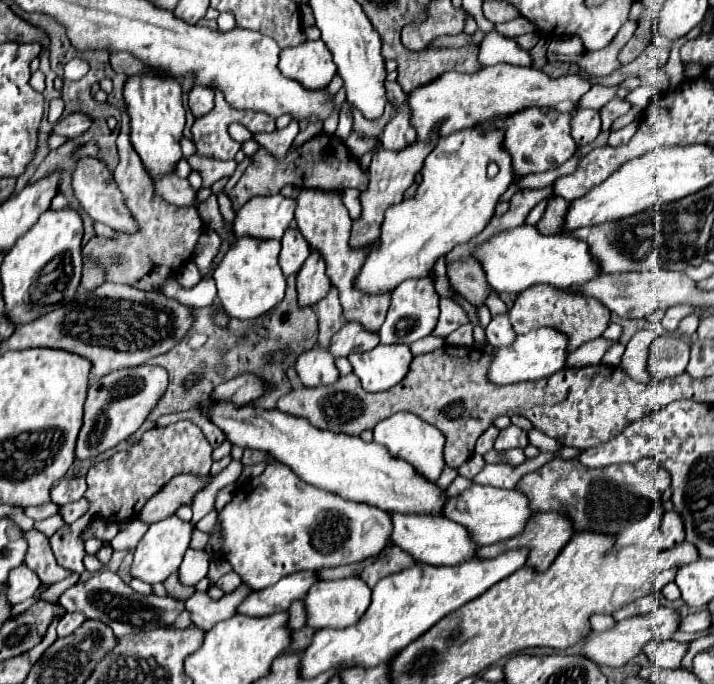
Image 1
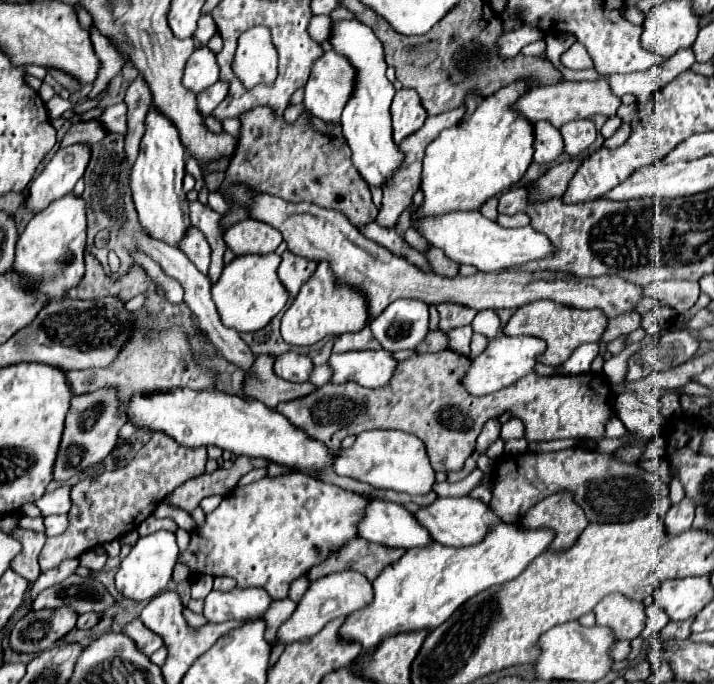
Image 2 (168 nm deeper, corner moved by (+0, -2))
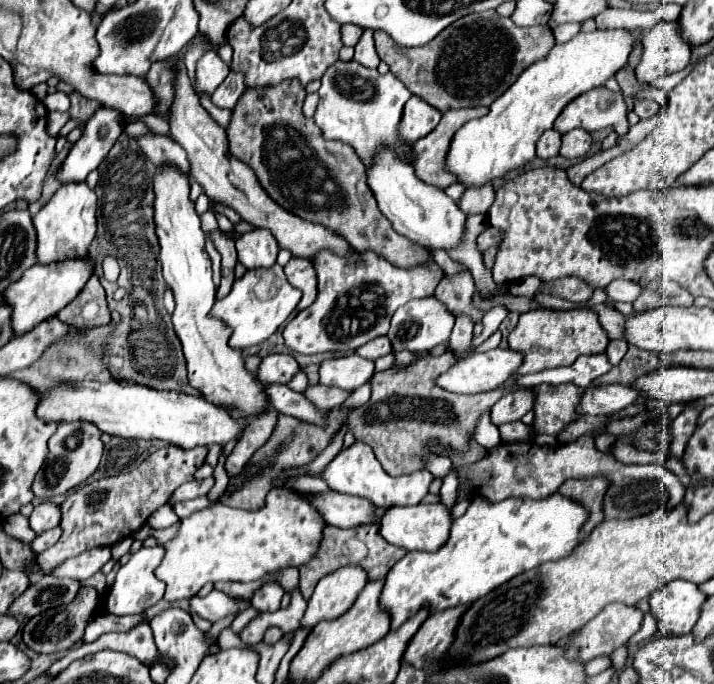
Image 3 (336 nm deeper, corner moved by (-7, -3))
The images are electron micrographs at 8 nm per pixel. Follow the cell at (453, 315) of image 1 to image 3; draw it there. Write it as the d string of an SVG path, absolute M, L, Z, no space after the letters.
M461 271L459 275L445 275L435 289L435 297L453 313L467 313L477 323L483 319L483 311L471 305L471 295L475 293L475 283L471 273Z

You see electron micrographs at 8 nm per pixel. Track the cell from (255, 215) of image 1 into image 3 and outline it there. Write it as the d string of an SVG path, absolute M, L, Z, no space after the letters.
M255 229L239 237L237 241L237 257L239 263L243 263L247 269L259 269L259 267L271 267L277 259L279 245L271 231Z

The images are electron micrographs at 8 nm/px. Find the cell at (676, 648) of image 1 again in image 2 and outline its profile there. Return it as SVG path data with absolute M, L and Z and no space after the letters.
M620 640L614 644L612 648L612 658L614 660L626 660L630 654L630 642L628 640Z

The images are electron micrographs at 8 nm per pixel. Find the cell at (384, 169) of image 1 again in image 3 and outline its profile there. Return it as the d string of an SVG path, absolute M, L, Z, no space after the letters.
M473 107L473 109L457 109L457 111L447 111L443 113L443 119L435 127L433 133L427 137L419 139L415 147L415 173L419 179L423 179L429 185L435 185L439 189L447 189L457 181L457 177L449 171L445 171L445 157L451 145L451 139L455 131L471 121L479 119L487 113L487 107Z

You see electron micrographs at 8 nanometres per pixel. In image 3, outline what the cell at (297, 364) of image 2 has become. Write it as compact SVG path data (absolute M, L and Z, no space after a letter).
M275 353L275 355L267 355L259 369L257 369L257 379L265 385L273 385L273 383L287 383L295 373L299 371L297 361L287 355L287 353Z

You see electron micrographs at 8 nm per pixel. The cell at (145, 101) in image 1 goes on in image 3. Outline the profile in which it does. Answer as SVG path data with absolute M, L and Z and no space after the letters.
M165 167L155 175L155 225L161 245L163 277L175 297L173 329L181 339L187 379L209 403L225 407L233 419L253 417L269 409L265 397L265 385L257 381L243 365L241 351L229 347L231 327L225 327L221 319L211 317L215 303L215 285L211 281L211 261L205 253L205 235L195 211L195 203L189 199L189 181L173 167Z

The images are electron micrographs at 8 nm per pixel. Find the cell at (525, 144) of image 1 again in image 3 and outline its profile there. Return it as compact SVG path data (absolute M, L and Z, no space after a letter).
M555 129L543 131L543 135L537 141L537 157L555 157L559 155L559 147L561 147L561 133Z

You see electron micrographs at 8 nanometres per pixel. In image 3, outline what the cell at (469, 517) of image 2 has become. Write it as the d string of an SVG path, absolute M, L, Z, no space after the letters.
M419 503L413 507L391 507L381 519L379 533L387 543L401 547L405 551L415 551L415 549L437 551L445 543L445 539L449 539L449 527L451 527L451 515L445 505Z

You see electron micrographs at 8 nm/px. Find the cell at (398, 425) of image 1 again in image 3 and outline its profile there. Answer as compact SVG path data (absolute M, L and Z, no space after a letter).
M355 441L351 447L339 451L339 455L323 469L321 479L333 491L363 497L363 499L369 499L375 507L389 509L395 505L417 505L427 495L427 489L429 489L429 483L433 481L433 475L425 469L419 469L419 471L413 471L409 475L391 477L385 473L381 463L373 455L373 449L361 441Z

